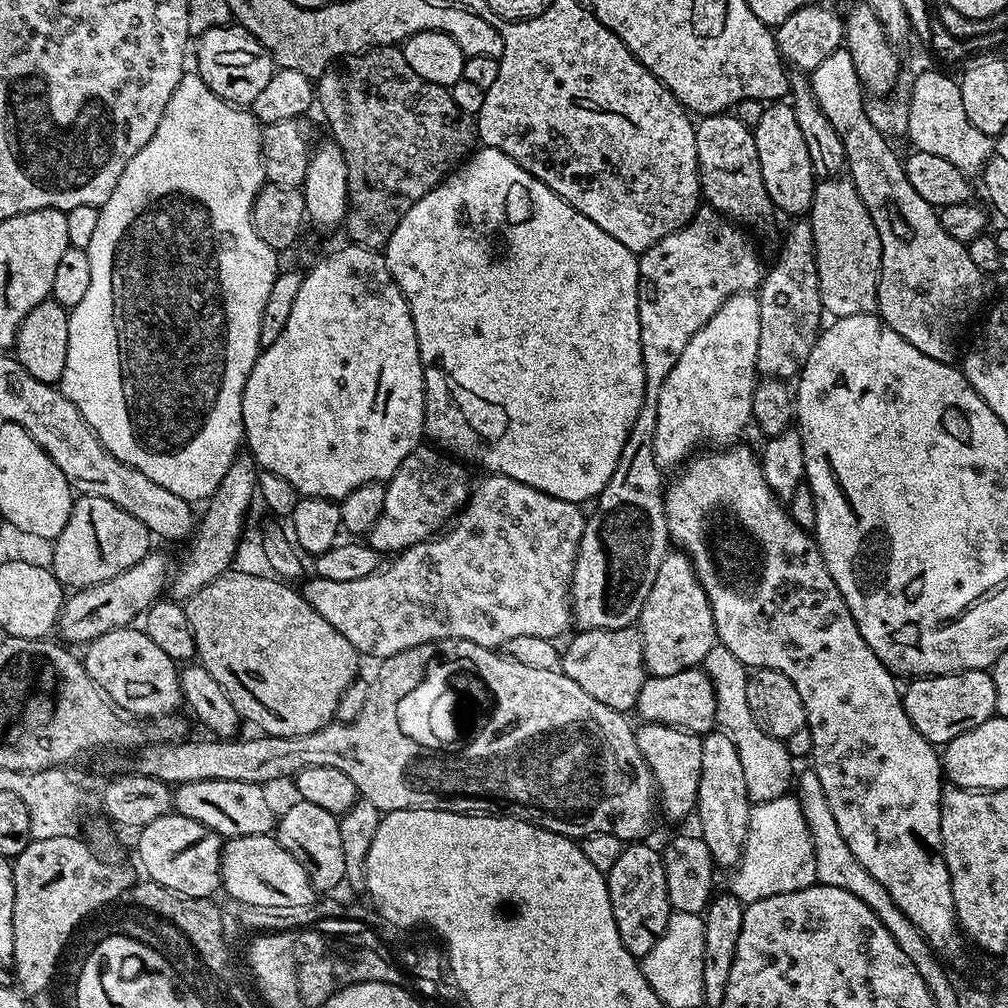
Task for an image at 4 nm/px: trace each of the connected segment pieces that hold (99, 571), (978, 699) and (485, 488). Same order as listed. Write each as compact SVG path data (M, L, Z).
M80 496L73 503L66 526L62 526L62 534L58 534L51 545L53 548L50 567L57 580L69 589L89 588L92 584L106 582L106 578L114 578L114 574L122 574L122 570L130 570L130 566L134 566L143 556L148 555L150 551L148 540L150 541L148 528L142 526L142 522L134 518L134 514L126 514L122 506L106 502L106 498Z
M991 671L954 672L951 676L921 676L913 679L909 688L902 692L904 709L914 722L917 730L930 741L933 746L949 744L958 734L966 734L966 730L974 730L974 726L982 726L991 716L997 715L996 691Z
M488 474L483 477L485 480L475 481L471 489L468 503L464 505L459 516L452 521L450 527L443 534L437 535L431 540L423 540L421 544L415 544L404 549L395 558L383 565L380 571L370 574L366 578L357 578L355 582L330 582L319 578L312 578L305 588L302 588L302 595L350 646L354 646L361 657L376 656L383 658L393 656L402 650L410 650L414 646L422 646L426 642L435 640L469 640L483 648L499 649L510 638L522 638L522 634L534 634L534 638L546 638L556 640L567 630L568 624L573 623L574 612L570 607L570 589L572 586L572 574L576 570L576 558L580 555L580 543L584 537L584 521L579 504L571 504L562 498L554 498L550 494L542 494L542 490L534 490L534 486L526 486L522 482L514 482L514 478L506 478L495 474Z

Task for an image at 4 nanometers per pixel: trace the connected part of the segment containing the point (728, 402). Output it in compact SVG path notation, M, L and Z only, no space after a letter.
M739 292L726 298L726 302L718 306L714 318L710 318L710 322L706 322L706 326L702 326L702 330L698 330L698 334L694 334L690 342L686 342L682 358L674 362L674 370L666 374L666 382L662 382L662 394L658 394L658 430L654 438L654 454L661 469L675 469L683 465L701 446L731 445L739 437L736 435L744 427L749 427L752 395L758 379L756 355L759 325L759 299L752 292Z

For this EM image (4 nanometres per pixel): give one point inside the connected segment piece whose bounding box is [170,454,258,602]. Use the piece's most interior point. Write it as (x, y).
(210, 557)

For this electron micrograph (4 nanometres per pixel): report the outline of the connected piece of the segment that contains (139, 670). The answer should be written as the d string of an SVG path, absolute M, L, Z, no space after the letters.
M139 627L115 628L94 638L83 649L82 659L86 674L90 674L109 701L129 717L145 716L152 720L155 716L168 716L176 707L181 707L177 661L171 660L155 642L150 642Z

